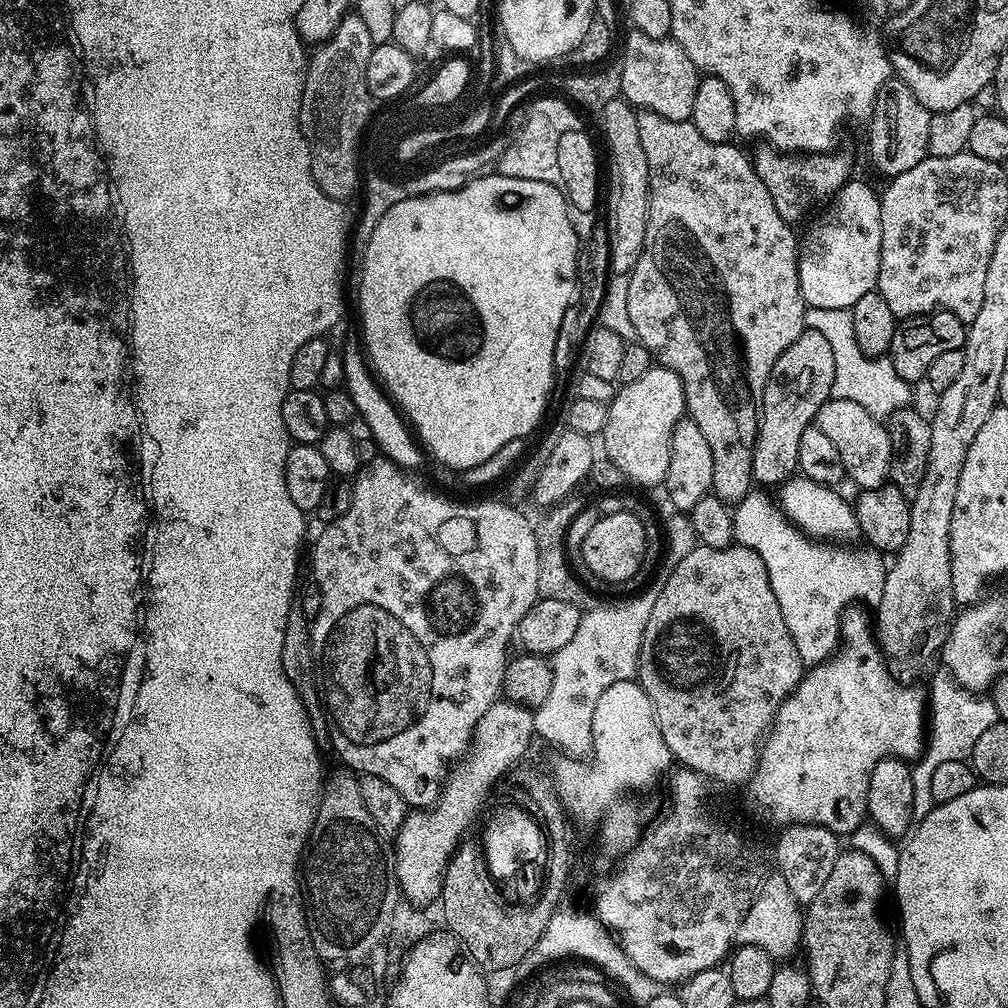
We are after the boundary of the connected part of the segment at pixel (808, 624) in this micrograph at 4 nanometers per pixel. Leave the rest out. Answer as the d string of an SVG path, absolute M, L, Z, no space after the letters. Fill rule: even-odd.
M767 491L747 492L735 505L732 513L735 543L754 550L762 558L766 574L770 578L770 590L774 590L774 598L778 598L778 610L782 610L782 618L786 618L786 630L790 630L790 638L794 638L794 646L798 646L802 662L806 666L815 666L835 656L842 643L842 617L850 605L860 602L863 596L880 597L884 589L886 560L881 553L868 546L864 546L861 552L854 553L842 549L842 546L833 546L807 536L784 515L779 503L773 497L771 500L764 492Z

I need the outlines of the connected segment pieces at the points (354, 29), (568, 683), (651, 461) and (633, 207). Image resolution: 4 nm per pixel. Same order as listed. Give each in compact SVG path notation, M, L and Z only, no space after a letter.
M349 14L342 18L338 30L334 30L331 38L311 53L308 71L304 74L304 89L300 99L300 129L304 131L312 155L312 173L320 189L327 196L333 196L341 202L348 202L362 184L362 168L359 163L356 165L356 147L359 144L361 147L360 135L363 132L363 136L365 135L374 116L374 101L366 86L366 62L370 62L373 47L370 30L366 30L366 22L360 16Z
M658 578L651 584L652 581L639 594L624 598L628 600L617 599L612 602L617 604L609 608L597 606L585 611L574 638L570 638L570 642L551 657L550 694L546 694L546 702L535 709L534 726L539 739L561 748L564 751L561 753L567 757L588 758L593 755L592 727L598 698L602 698L603 692L610 690L614 682L637 679L642 634L646 630L646 622L650 622L654 602L658 602L658 594L662 594L664 580Z
M654 366L638 378L638 382L630 382L623 385L608 404L608 417L602 433L604 440L604 452L608 455L607 463L611 467L622 470L629 481L636 484L645 484L652 488L663 485L666 478L666 470L670 466L670 438L674 434L674 426L678 421L685 419L686 405L684 403L684 387L674 374L674 370Z
M623 98L606 103L602 109L604 140L608 143L608 156L612 159L612 169L606 172L607 267L618 276L627 276L634 270L638 258L642 258L642 246L646 242L646 226L650 218L650 170L646 162L646 150L642 150L642 137L638 134L636 114L637 109Z

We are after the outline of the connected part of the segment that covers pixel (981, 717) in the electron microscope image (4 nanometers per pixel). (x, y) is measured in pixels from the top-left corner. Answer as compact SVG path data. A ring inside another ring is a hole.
M947 671L938 673L928 685L926 708L928 723L926 726L925 749L920 759L913 765L914 810L913 821L924 820L926 814L935 807L931 793L931 779L936 770L945 762L968 760L975 743L983 735L983 731L996 724L992 711L996 709L989 697L972 693L960 685L958 680Z

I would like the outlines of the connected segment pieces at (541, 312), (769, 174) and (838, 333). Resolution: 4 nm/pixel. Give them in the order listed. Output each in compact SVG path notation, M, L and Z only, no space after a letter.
M499 174L482 175L469 179L452 191L406 198L386 210L386 214L382 215L381 221L375 226L369 245L359 261L360 320L364 323L362 344L371 367L389 397L410 421L419 443L427 451L428 448L432 451L432 456L438 463L460 470L485 462L511 439L531 437L531 432L539 426L540 419L544 416L544 407L548 404L548 391L554 387L552 363L555 338L558 337L560 327L569 315L578 292L576 255L580 252L580 240L576 237L576 228L572 225L573 213L563 191L553 184L547 184L542 178L527 180Z
M771 146L761 149L754 156L756 173L762 178L766 190L770 190L770 198L774 198L778 214L782 214L784 221L793 226L799 225L799 220L807 221L807 216L813 211L812 216L821 205L830 201L853 175L851 158L843 156L840 150L831 154L789 154Z
M809 307L806 312L807 327L818 330L830 344L834 353L834 383L831 397L835 400L850 401L862 406L876 419L882 420L902 408L911 405L911 383L899 377L889 357L870 357L858 346L854 338L854 322L851 309L816 309Z

